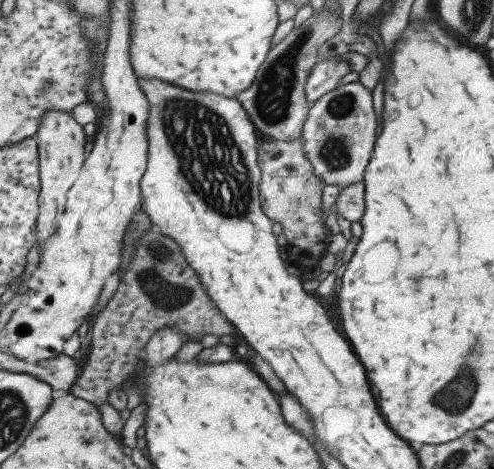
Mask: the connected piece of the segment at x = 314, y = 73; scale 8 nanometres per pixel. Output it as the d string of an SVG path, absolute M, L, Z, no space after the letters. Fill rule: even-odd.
M331 53L326 61L319 61L313 67L305 83L306 98L310 102L316 102L326 93L337 89L341 85L343 76L351 72L351 66L344 55Z

